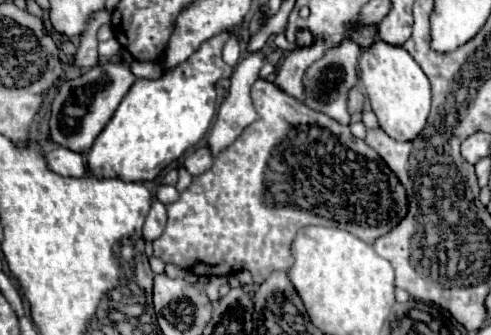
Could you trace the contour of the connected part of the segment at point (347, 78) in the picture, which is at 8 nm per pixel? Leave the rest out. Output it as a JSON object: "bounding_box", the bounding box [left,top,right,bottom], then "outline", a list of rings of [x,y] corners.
{"bounding_box":[302,38,360,124],"outline":[[[344,38],[338,46],[328,48],[320,60],[316,60],[308,70],[302,80],[304,84],[304,96],[302,104],[316,110],[324,112],[326,116],[334,118],[340,124],[350,124],[350,112],[348,112],[348,92],[358,86],[358,54],[360,46],[352,38]]]}

